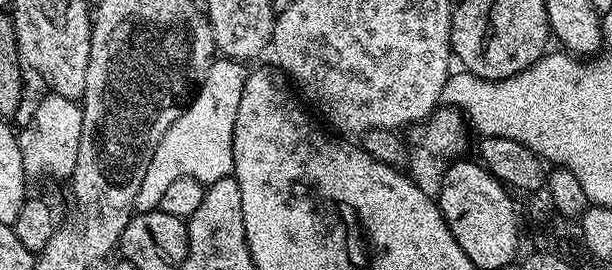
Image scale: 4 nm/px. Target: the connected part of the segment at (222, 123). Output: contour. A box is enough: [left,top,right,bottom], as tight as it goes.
[135,57,249,212]

